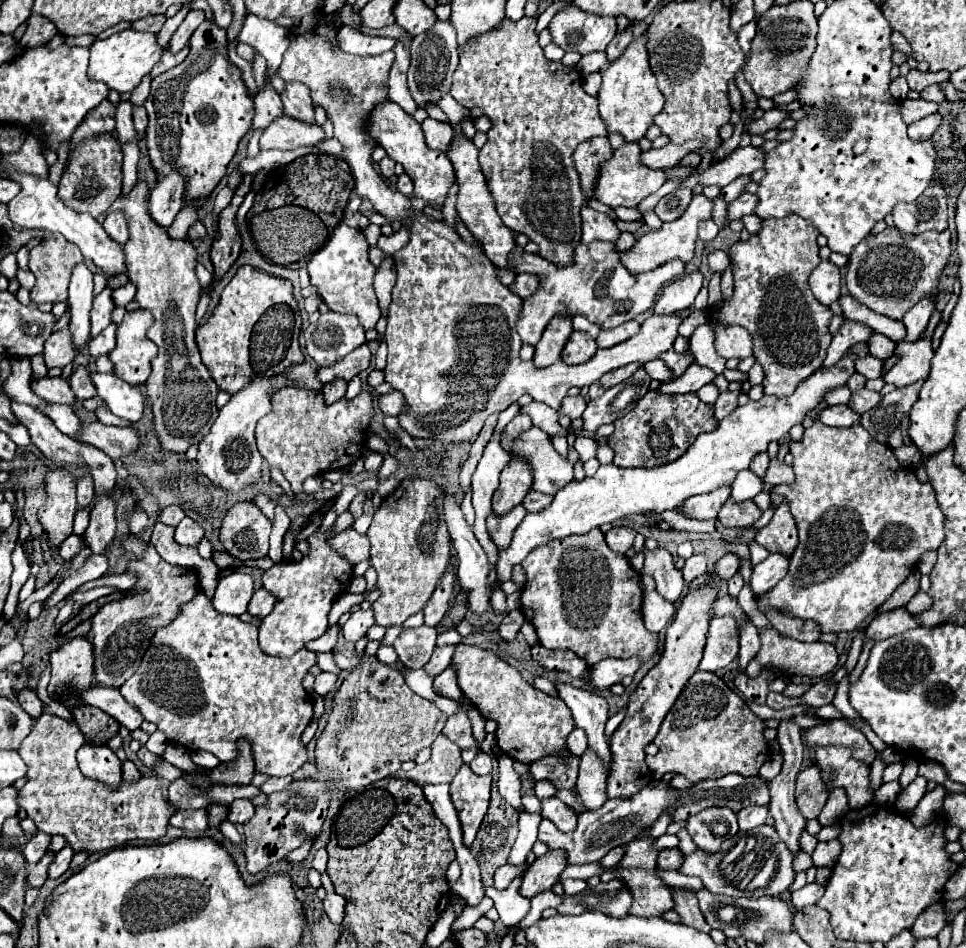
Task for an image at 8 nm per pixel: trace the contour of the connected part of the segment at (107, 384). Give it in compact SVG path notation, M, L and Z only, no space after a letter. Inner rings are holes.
M88 360L86 368L90 372L92 384L96 386L96 396L112 414L128 422L136 422L142 418L146 400L138 386L130 386L114 374L100 374L92 360Z

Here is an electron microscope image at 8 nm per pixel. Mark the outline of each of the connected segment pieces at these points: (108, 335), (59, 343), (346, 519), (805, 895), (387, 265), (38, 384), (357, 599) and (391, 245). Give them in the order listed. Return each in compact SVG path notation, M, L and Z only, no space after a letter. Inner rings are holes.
M110 324L100 332L100 336L96 336L88 342L92 358L96 358L100 354L108 354L114 348L114 342L116 342L116 324Z
M68 330L54 332L54 334L46 340L42 356L44 356L46 368L54 368L54 366L64 368L66 364L70 364L70 362L76 358L76 350L74 350L70 332L68 332Z
M346 510L346 512L342 512L338 518L336 518L336 524L334 524L334 534L340 534L342 530L346 530L346 528L350 528L354 524L354 516L352 516L352 512L350 510Z
M806 884L802 890L798 890L798 892L792 892L792 904L794 904L794 908L804 908L804 906L808 906L808 904L816 904L820 898L822 898L822 894L824 894L824 886L822 884Z
M386 256L382 266L378 266L378 272L376 272L376 278L374 278L374 288L376 288L376 296L378 296L378 305L382 316L388 314L390 292L392 292L394 282L396 282L396 268L394 268L392 258Z
M44 376L40 380L34 380L32 378L32 384L34 384L34 392L36 396L42 396L44 400L48 402L56 402L56 404L68 404L72 406L74 404L74 394L68 386L68 382L64 378L50 378L50 376Z
M374 585L372 588L370 589L366 589L365 591L365 595L364 594L350 594L347 593L346 595L342 596L341 598L337 599L333 605L332 608L329 612L328 615L328 622L330 626L333 626L335 624L337 624L339 618L350 611L350 609L354 606L354 605L359 605L360 603L362 603L365 600L365 597L368 593L370 593L371 591L377 589L377 586Z
M400 228L396 234L392 234L392 236L380 236L378 238L378 248L380 250L384 250L386 254L394 254L394 252L398 252L400 248L404 248L406 244L408 244L408 228Z

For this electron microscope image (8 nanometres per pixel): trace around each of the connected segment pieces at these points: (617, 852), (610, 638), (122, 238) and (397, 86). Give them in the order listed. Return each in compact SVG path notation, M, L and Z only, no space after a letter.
M618 846L618 848L612 848L602 860L600 860L600 866L602 868L612 868L614 864L618 864L622 860L622 854L624 854L624 848Z
M598 528L582 536L568 536L536 548L526 556L522 568L526 572L526 584L520 596L520 610L526 620L534 624L544 648L572 650L590 664L607 658L627 659L632 656L638 656L642 662L646 662L654 656L658 636L648 632L642 624L640 574L628 564L626 556L608 548L604 534Z
M110 212L104 218L104 230L118 242L118 244L126 244L128 240L128 220L124 216L124 212Z
M396 42L396 46L392 48L396 58L390 70L390 92L388 98L392 102L396 102L398 106L402 106L402 110L406 110L408 114L416 112L416 102L412 100L408 86L406 86L406 72L408 72L408 64L410 64L410 52L402 42Z

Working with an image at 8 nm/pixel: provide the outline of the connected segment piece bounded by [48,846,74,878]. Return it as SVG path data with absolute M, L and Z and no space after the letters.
M64 846L64 848L54 856L54 862L52 862L50 868L48 868L48 878L60 878L60 876L68 870L72 856L74 856L72 848Z

